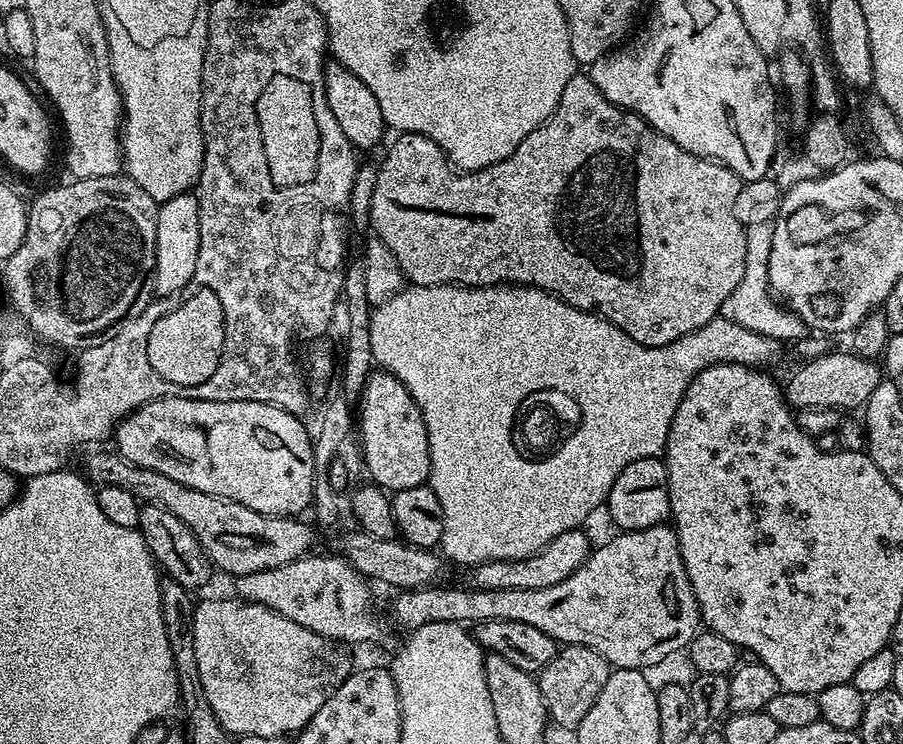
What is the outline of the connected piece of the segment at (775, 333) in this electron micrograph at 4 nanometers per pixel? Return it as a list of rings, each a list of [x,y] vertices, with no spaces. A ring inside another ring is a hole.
[[[758,222],[749,224],[745,229],[746,236],[746,269],[743,270],[743,278],[735,287],[734,294],[730,294],[726,301],[722,302],[720,315],[729,318],[732,322],[738,322],[748,330],[754,330],[766,337],[787,342],[799,342],[810,334],[808,324],[802,322],[791,309],[777,304],[769,286],[769,260],[770,249],[773,245],[773,230],[769,223]]]

